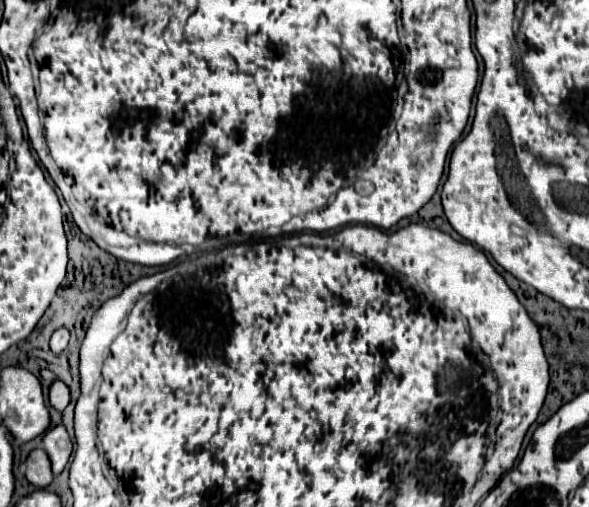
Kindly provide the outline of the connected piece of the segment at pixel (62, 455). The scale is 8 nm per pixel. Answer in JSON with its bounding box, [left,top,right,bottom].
[42,425,72,475]

